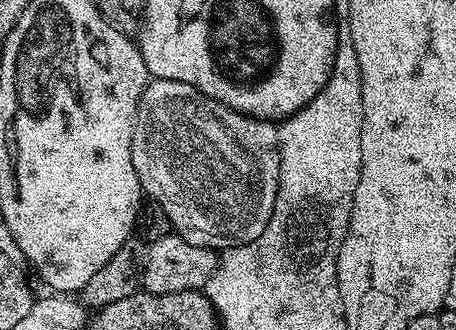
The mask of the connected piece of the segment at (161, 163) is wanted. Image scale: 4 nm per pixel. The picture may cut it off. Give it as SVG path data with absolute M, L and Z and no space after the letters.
M153 79L145 87L133 126L131 161L142 192L152 202L163 205L173 231L191 241L191 245L241 247L260 237L271 221L281 164L278 128L270 120L239 113L183 81Z

